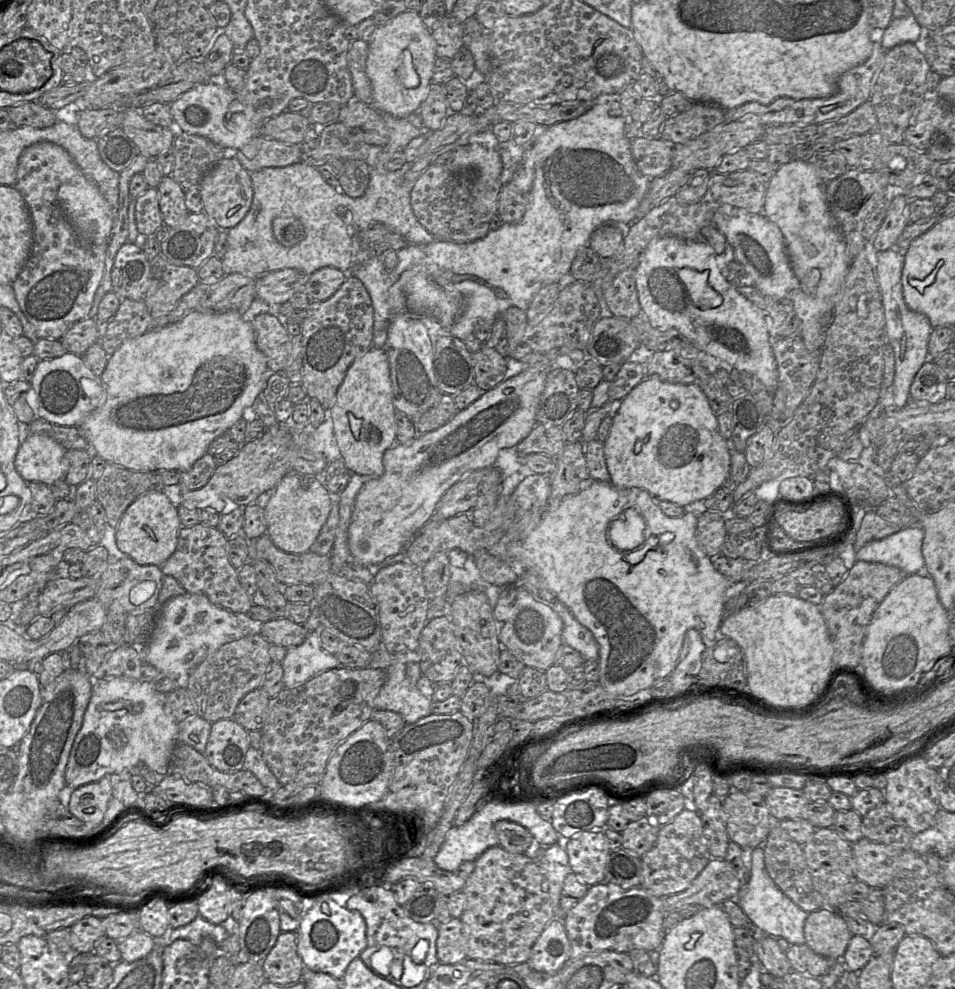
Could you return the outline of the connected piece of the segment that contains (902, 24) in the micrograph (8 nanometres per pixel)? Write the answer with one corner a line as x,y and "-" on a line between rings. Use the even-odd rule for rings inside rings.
913,14
906,17
893,18
882,34
882,46
885,50
902,43
924,40
926,31
916,20

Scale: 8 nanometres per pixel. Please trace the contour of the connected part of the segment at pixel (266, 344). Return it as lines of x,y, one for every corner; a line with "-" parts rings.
270,313
257,315
251,325
256,346
265,355
269,371
282,371
290,351
290,335
286,328

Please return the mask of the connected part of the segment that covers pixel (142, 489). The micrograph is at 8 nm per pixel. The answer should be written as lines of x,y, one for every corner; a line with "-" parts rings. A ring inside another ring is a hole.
107,463
95,484
96,500
103,506
106,517
106,527
99,545
108,551
108,564
110,564
126,556
118,549
115,537
116,526
122,515
139,496
151,491
162,491
164,483
156,471
133,471
116,464

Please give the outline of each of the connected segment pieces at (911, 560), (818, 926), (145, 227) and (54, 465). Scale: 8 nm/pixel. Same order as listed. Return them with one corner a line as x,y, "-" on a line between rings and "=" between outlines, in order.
913,525
868,543
856,552
856,560
894,566
908,575
916,574
925,565
921,551
923,538
923,528
=
821,908
819,910
816,910
816,911
813,911
811,913
808,914
808,917
805,921
805,924
804,924
804,938
805,938
805,943
807,944
807,946
813,950
816,954
818,955
821,955
823,957
826,957
826,958
830,958
830,959
833,959
833,960
836,960
836,961
842,961
842,958
843,958
843,955
847,949
847,946
850,942
850,939
851,939
851,936
858,936
858,935
852,935
849,928
848,928
848,925
847,925
847,922
845,921
845,919
841,916
841,914
839,914
835,909
831,909
831,908
=
148,187
136,199
135,204
135,220
138,231
146,237
153,236
163,224
157,189
=
30,433
20,444
15,456
15,468
26,482
52,485
64,479
68,470
66,449
50,436

